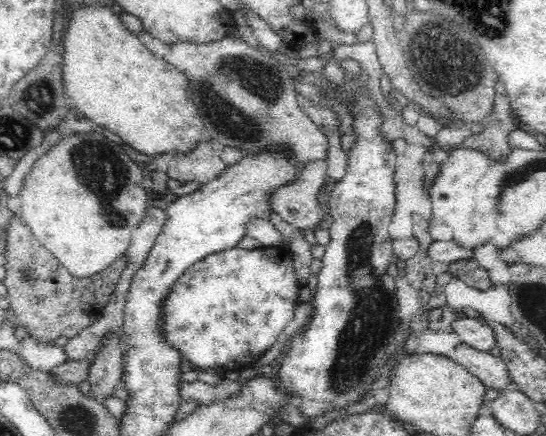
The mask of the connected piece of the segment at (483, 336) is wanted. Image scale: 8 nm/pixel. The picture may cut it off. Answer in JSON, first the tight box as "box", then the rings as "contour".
{"box":[450,317,496,352],"contour":[[[458,317],[450,324],[454,333],[464,343],[481,352],[491,352],[496,349],[494,331],[480,318]]]}

